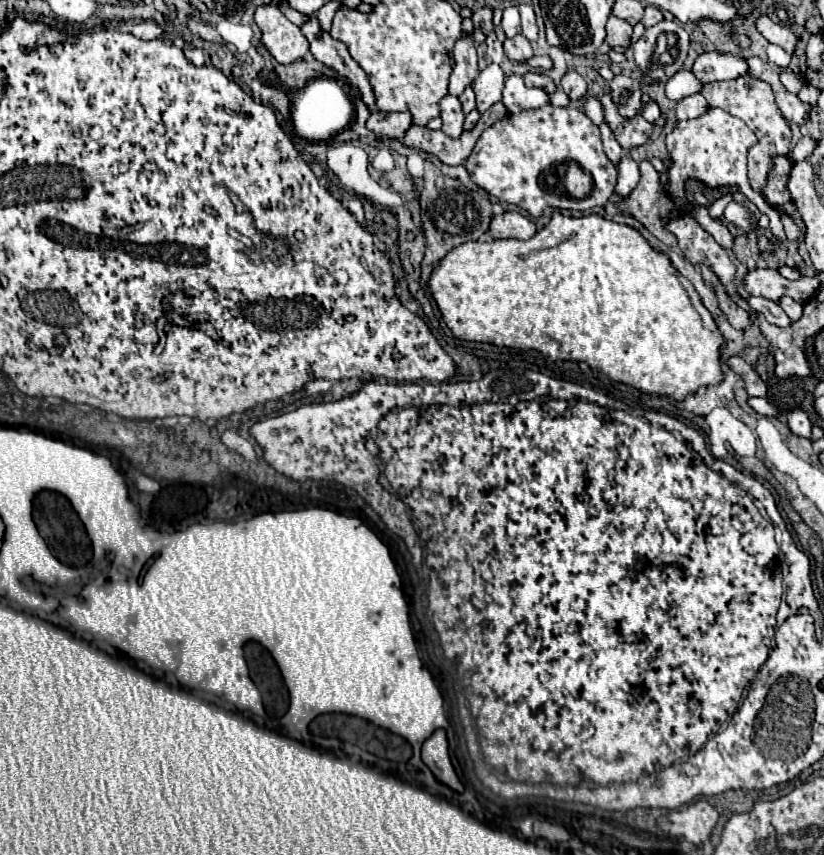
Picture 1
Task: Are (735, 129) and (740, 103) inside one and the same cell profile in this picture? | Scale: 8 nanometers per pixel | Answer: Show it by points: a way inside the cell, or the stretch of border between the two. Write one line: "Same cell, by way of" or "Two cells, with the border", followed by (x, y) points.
Two cells, with the border (709, 107), (721, 108), (727, 111), (727, 113), (739, 117), (755, 132), (758, 139), (757, 144), (749, 149), (747, 155), (749, 182)

